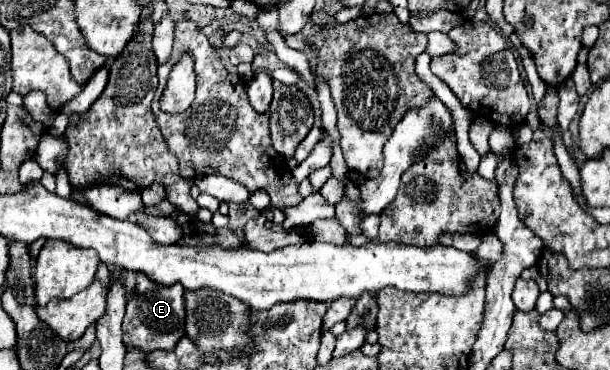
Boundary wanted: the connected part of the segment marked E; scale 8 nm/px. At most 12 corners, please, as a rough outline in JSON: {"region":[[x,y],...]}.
{"region":[[137,274],[123,342],[173,350],[185,334],[183,286]]}

